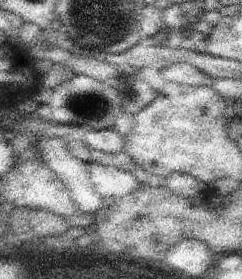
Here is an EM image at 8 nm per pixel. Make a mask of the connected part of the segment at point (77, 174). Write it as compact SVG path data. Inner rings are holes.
M40 138L38 150L46 166L60 178L60 182L68 188L72 202L76 202L76 208L84 214L96 214L100 208L104 208L104 200L96 194L88 164L80 162L78 158L70 156L66 152L66 138Z

